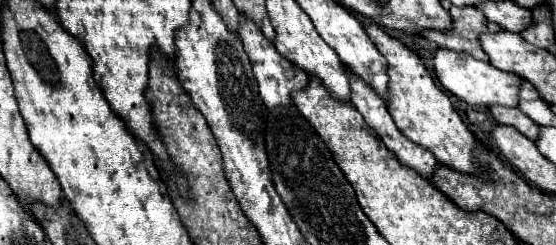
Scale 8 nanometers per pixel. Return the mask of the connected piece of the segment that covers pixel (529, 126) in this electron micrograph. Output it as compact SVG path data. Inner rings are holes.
M491 105L489 107L495 121L501 123L501 125L511 125L515 127L517 131L521 131L527 139L535 141L537 139L537 131L539 131L539 125L535 121L531 121L519 107L503 107L503 105Z

